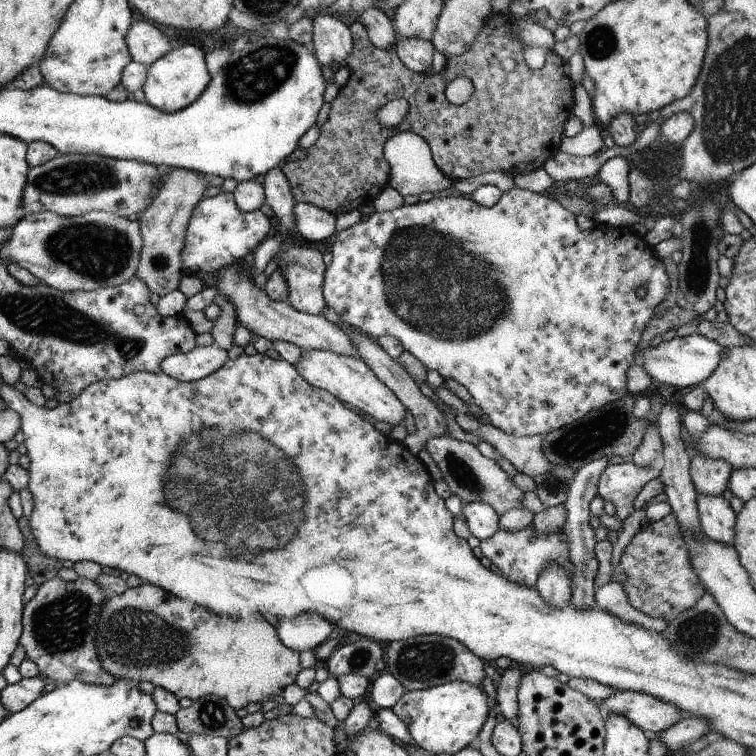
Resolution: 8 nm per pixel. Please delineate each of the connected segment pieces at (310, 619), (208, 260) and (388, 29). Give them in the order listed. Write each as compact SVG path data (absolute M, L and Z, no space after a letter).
M300 614L298 618L282 618L282 622L278 622L276 630L280 640L290 650L299 653L305 650L314 652L326 642L334 628L318 614Z
M223 191L216 196L205 197L196 205L187 228L185 247L181 252L185 272L209 277L218 269L253 253L272 232L269 218L260 209L240 210L233 192Z
M373 6L360 11L360 14L361 23L366 27L371 43L382 50L394 49L397 32L394 22L386 17L384 11Z

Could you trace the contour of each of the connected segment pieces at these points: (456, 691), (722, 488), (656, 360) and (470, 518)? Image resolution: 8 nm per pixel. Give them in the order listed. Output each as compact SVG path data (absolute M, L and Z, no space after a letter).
M453 680L422 691L406 692L391 709L405 722L414 741L432 754L456 754L467 747L480 732L488 717L488 696L482 687Z
M692 454L689 473L695 490L705 495L728 495L733 466L724 459Z
M694 332L688 336L674 337L662 341L657 346L646 345L643 349L636 348L635 360L644 366L652 382L670 384L676 388L690 388L702 385L707 376L717 367L724 347L709 341L700 333Z
M480 501L463 503L462 513L469 531L480 541L494 536L500 528L499 514L488 503Z

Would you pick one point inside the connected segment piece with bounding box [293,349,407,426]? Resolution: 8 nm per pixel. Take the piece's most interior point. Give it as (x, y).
(350, 380)

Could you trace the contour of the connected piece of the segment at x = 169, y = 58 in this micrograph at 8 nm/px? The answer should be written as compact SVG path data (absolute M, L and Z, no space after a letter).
M182 44L171 48L163 57L147 67L143 86L146 103L158 110L173 113L189 107L204 94L210 84L210 76L204 62L204 52L198 46Z

